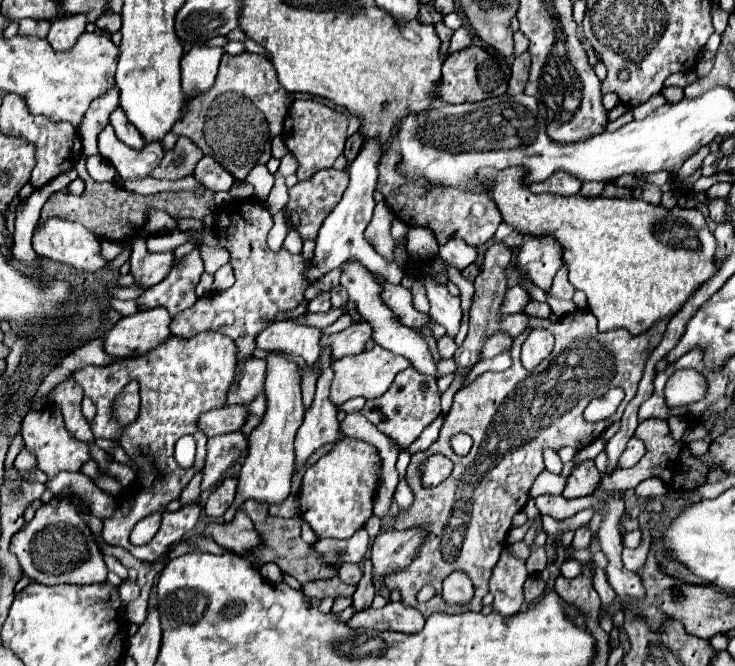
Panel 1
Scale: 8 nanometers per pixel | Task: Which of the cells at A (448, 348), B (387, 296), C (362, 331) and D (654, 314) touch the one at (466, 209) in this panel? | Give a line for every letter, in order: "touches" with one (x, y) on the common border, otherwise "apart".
A: apart
B: apart
C: apart
D: touches (498, 208)

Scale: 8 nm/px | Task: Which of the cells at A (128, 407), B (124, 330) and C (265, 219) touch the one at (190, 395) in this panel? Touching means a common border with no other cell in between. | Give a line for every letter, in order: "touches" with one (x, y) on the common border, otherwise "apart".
A: touches (120, 396)
B: touches (147, 351)
C: touches (212, 331)

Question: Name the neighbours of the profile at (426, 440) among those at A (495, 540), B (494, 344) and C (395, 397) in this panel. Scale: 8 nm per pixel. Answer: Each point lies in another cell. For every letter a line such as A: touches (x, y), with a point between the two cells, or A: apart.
A: touches (433, 441)
B: apart
C: touches (416, 438)

